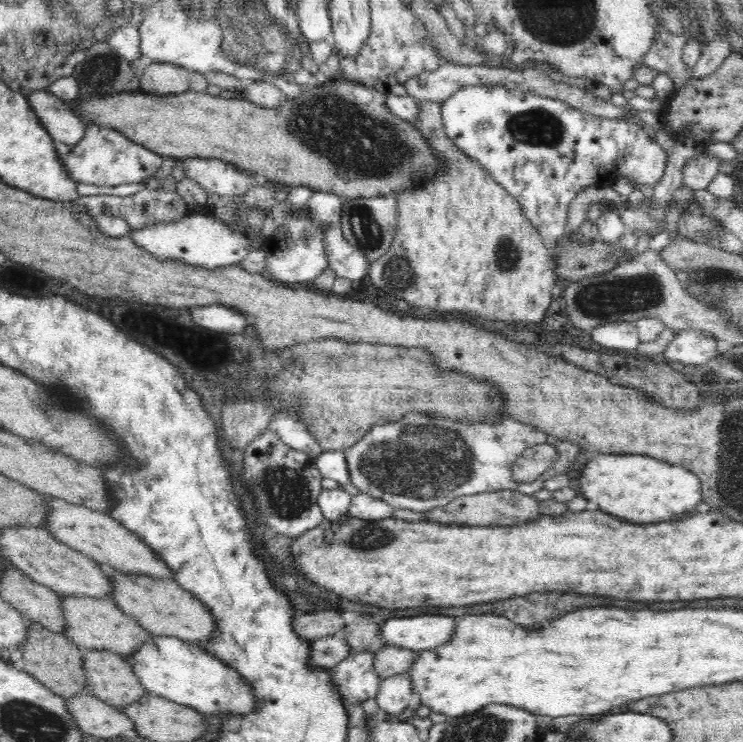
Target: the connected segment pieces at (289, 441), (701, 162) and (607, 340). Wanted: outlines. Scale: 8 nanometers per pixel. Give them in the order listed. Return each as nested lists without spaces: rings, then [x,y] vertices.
[[[292,412],[274,414],[267,430],[275,432],[290,448],[304,451],[314,459],[323,451],[299,416],[294,416]]]
[[[706,152],[687,160],[681,172],[683,184],[693,191],[706,190],[710,181],[720,173],[718,172],[720,162],[723,161],[708,155]]]
[[[634,321],[608,322],[592,328],[589,332],[592,341],[606,348],[632,350],[640,344],[639,332]]]

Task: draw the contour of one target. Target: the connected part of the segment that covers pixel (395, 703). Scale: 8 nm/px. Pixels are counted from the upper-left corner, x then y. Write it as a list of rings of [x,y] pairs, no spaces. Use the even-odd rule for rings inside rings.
[[[400,674],[382,679],[375,699],[380,710],[398,716],[410,706],[414,697],[410,676]]]

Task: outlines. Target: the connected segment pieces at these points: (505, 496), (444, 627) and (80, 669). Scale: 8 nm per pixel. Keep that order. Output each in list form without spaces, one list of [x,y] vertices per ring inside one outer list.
[[[516,490],[482,492],[478,495],[466,495],[451,500],[443,507],[436,507],[426,512],[425,520],[447,525],[500,525],[512,526],[526,524],[542,518],[538,513],[539,500],[532,495]]]
[[[446,615],[396,617],[379,628],[386,645],[414,651],[432,650],[447,643],[455,631],[455,619]]]
[[[28,622],[27,631],[27,639],[21,646],[23,651],[23,659],[19,665],[21,669],[66,701],[74,695],[86,692],[84,651],[72,643],[67,636],[52,632],[40,623]]]

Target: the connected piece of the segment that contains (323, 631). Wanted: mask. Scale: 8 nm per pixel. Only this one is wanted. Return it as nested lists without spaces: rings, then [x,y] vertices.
[[[316,612],[316,614],[302,614],[292,621],[292,628],[304,640],[312,641],[316,638],[339,635],[346,624],[341,612]]]

